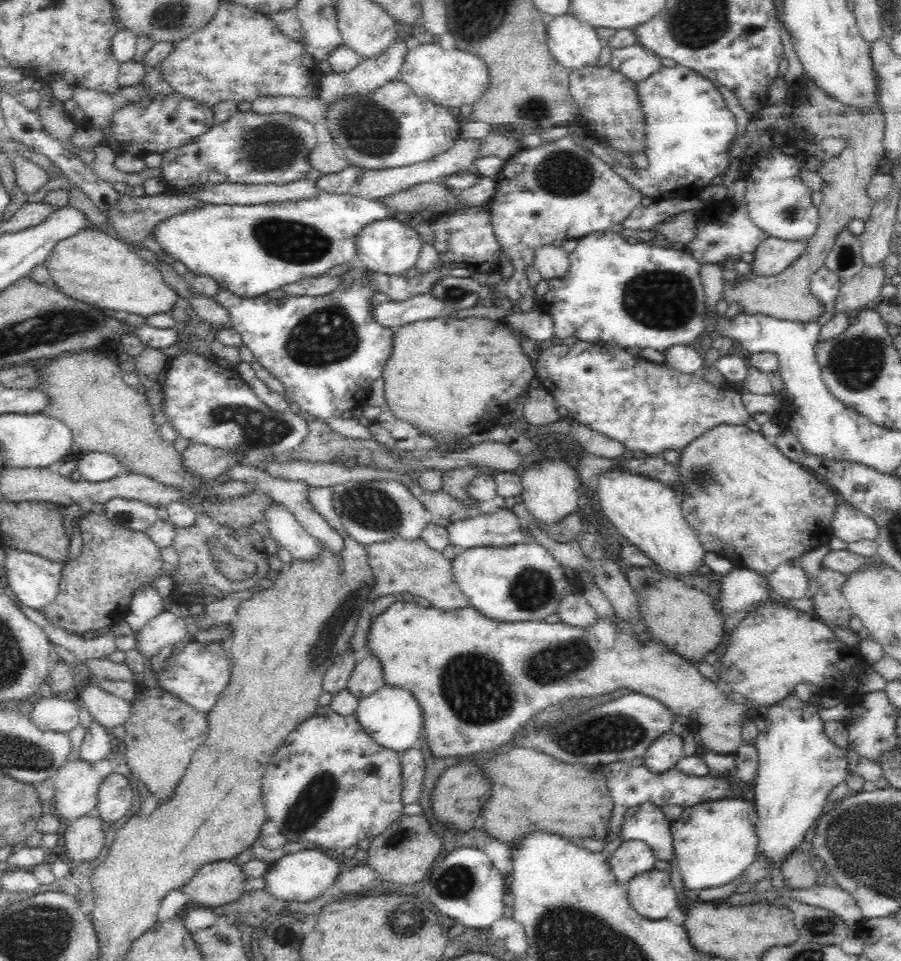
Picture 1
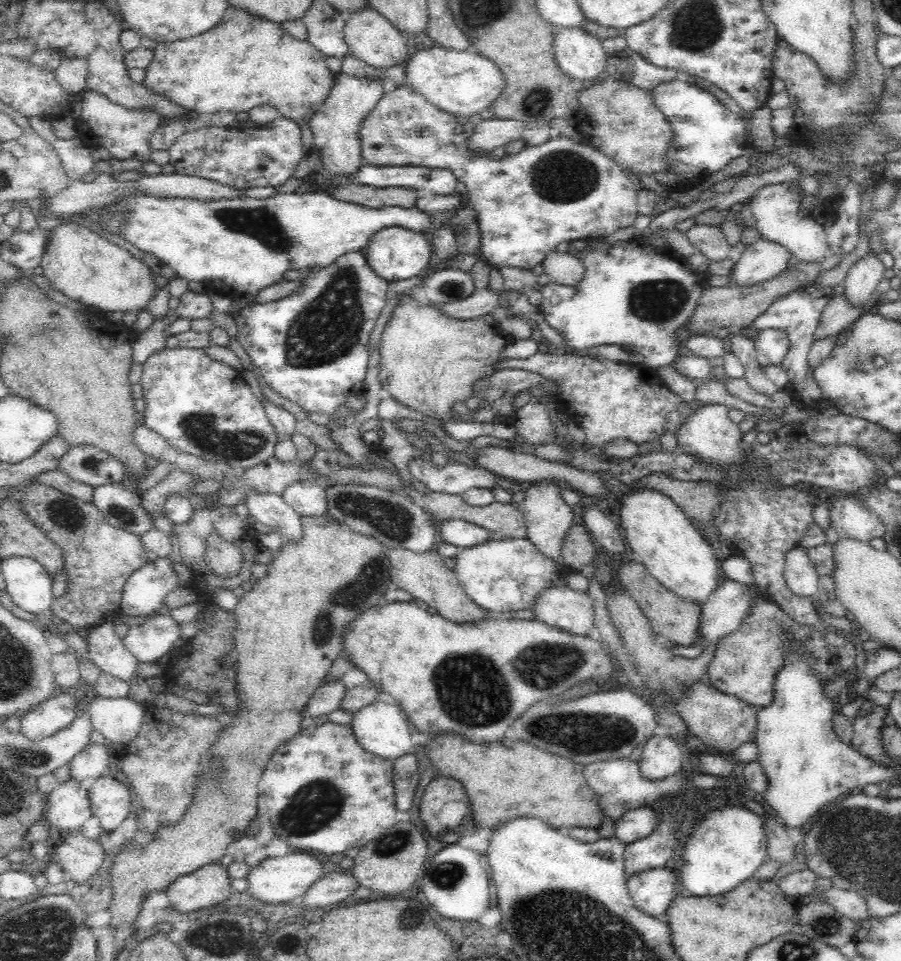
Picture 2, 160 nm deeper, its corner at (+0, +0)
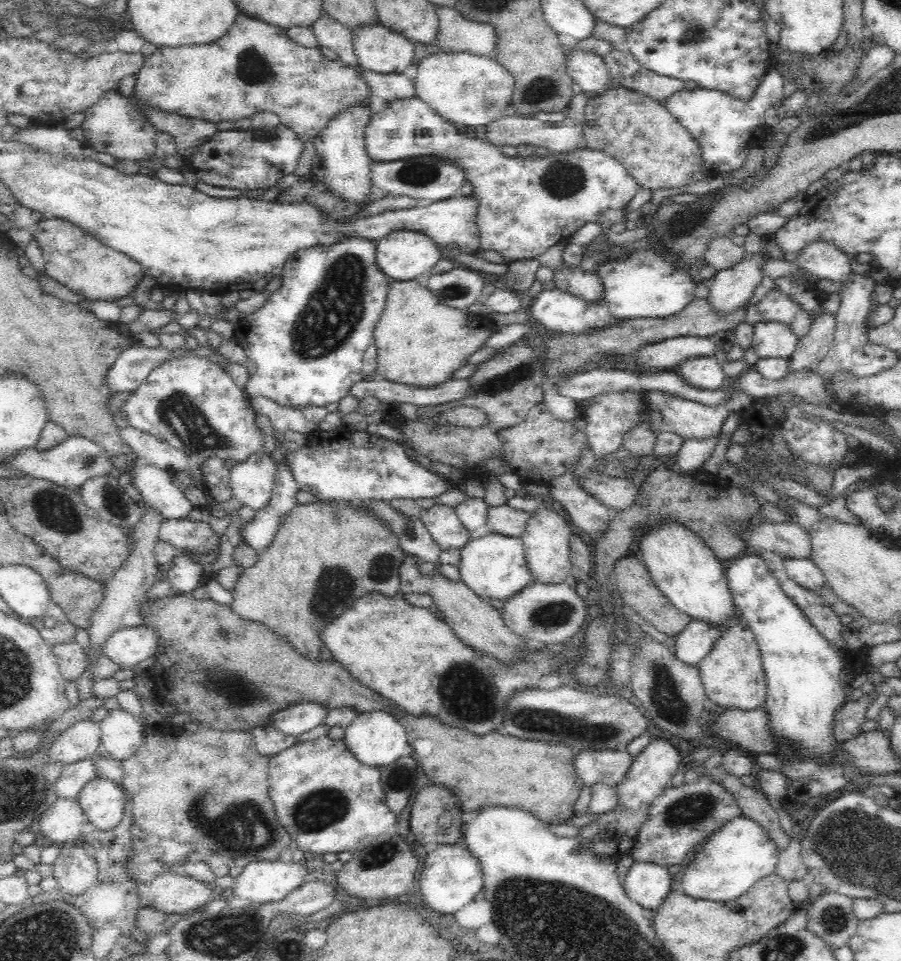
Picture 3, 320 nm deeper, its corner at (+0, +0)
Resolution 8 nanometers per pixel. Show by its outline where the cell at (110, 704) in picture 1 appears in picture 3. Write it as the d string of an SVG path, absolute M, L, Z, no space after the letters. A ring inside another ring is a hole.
M109 709L108 714L99 722L101 745L112 759L126 760L136 754L145 733L142 725L132 714L124 709Z

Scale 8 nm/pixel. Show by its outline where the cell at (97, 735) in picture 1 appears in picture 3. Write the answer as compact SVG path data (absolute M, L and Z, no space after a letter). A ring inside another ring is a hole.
M84 759L65 765L60 776L49 785L56 794L56 799L76 797L82 787L94 778L94 765L92 759Z

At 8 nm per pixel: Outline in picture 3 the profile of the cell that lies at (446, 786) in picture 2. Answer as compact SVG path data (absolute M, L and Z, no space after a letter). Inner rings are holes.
M428 785L423 788L414 798L414 804L408 818L408 828L415 837L419 846L440 844L440 840L446 838L460 843L460 826L442 828L438 826L438 818L445 810L452 808L461 809L462 803L458 797L444 785Z

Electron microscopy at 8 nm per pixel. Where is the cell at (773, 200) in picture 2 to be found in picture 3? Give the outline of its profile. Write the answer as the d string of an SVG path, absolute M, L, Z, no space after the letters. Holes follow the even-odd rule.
M814 241L806 245L797 256L796 264L820 279L844 284L853 269L851 258L836 245L824 241Z

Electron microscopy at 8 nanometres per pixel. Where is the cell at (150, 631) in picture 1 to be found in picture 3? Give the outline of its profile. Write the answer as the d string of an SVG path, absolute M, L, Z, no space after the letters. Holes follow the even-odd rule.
M144 625L133 626L130 628L123 628L113 632L110 638L103 644L102 654L106 655L112 662L118 664L120 669L133 670L138 667L143 661L152 657L152 654L156 651L157 639L154 629L150 627L144 627Z

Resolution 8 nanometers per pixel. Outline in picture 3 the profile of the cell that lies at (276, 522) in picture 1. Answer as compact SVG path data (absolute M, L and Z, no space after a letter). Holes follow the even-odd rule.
M260 450L229 468L233 498L242 506L258 511L269 504L276 476L276 465L270 454Z

